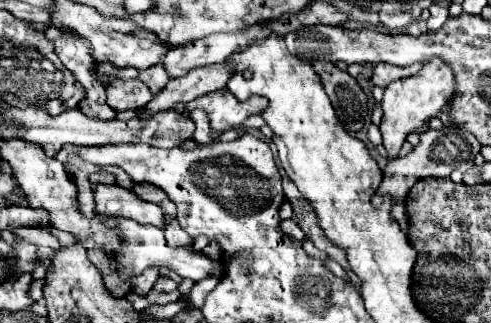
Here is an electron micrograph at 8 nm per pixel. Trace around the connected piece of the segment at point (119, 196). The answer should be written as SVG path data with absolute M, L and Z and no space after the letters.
M93 184L95 212L107 216L131 218L139 224L153 224L163 228L163 210L157 204L143 202L139 196L119 184Z

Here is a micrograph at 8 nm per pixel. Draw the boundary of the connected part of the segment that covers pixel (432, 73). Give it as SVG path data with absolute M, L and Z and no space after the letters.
M431 60L415 76L403 78L403 80L395 80L393 84L389 84L385 88L385 96L381 100L383 118L381 118L379 130L381 130L383 146L385 146L387 154L389 154L389 158L397 158L405 138L411 132L417 132L433 116L437 116L441 112L441 108L451 98L451 92L455 88L453 84L455 84L455 80L453 80L451 68L447 68L447 64L443 64L443 60Z

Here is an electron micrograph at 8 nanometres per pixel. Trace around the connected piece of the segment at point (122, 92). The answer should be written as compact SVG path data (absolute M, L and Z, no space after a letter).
M113 80L107 88L107 104L115 112L139 110L151 100L151 90L141 80Z

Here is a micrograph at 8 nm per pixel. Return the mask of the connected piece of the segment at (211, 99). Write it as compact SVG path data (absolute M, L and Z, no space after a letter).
M223 88L219 92L211 92L211 94L205 94L203 98L189 102L187 110L189 112L195 108L205 110L211 120L211 130L217 134L223 134L243 124L251 114L251 108L261 108L261 102L267 102L267 100L255 96L255 100L247 100L247 104L239 104L239 100Z

